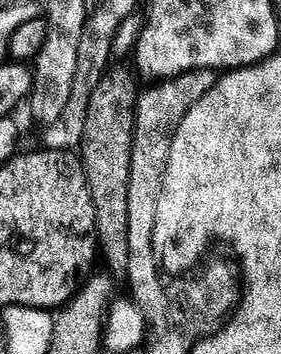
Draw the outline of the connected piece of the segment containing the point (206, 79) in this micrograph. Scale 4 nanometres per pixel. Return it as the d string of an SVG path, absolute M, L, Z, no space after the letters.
M189 71L175 79L161 82L152 91L144 90L137 96L137 110L133 116L133 139L131 141L130 165L130 230L153 232L154 221L151 218L154 210L154 200L158 197L158 190L162 188L162 175L166 171L166 161L170 156L170 146L174 140L174 131L184 121L188 109L200 101L220 77L217 71Z

